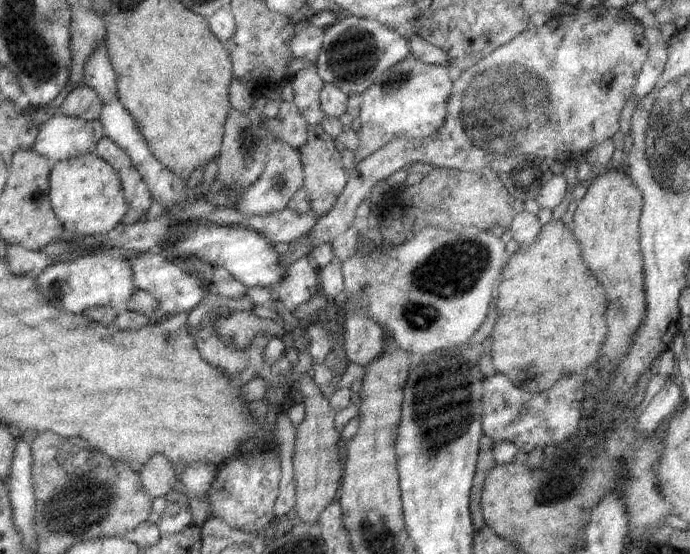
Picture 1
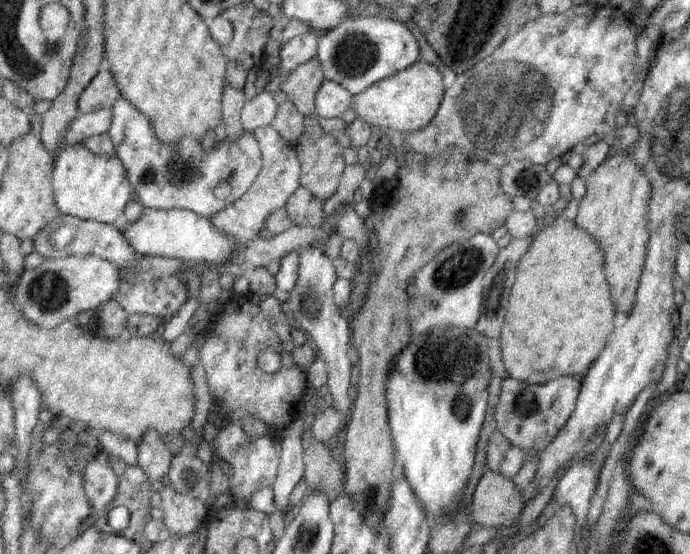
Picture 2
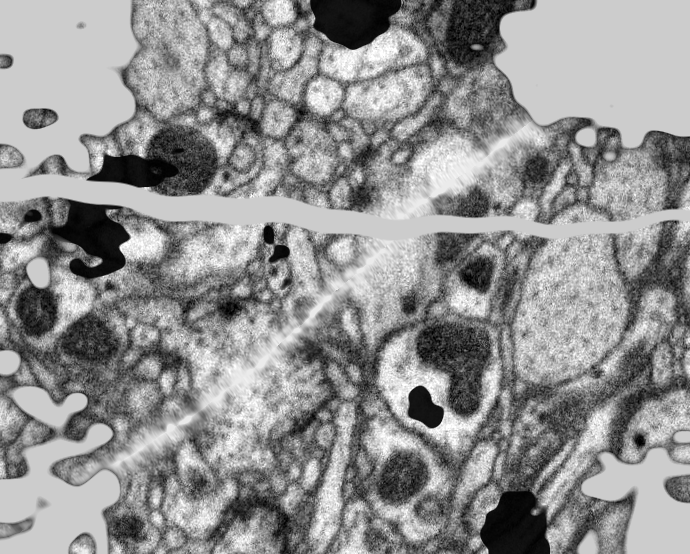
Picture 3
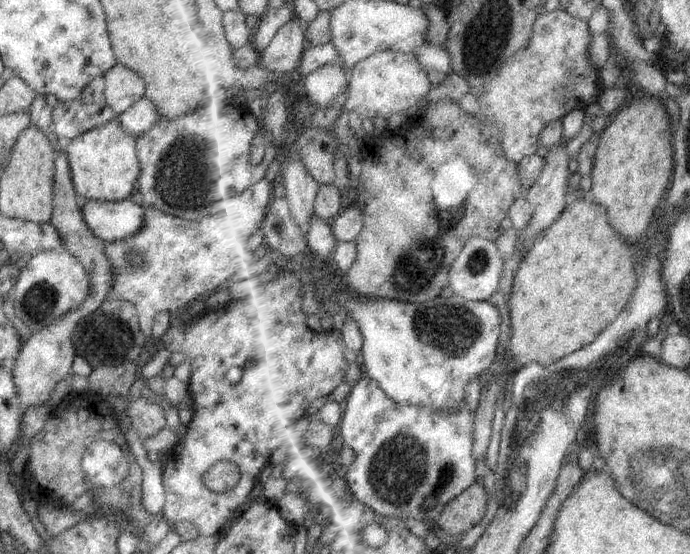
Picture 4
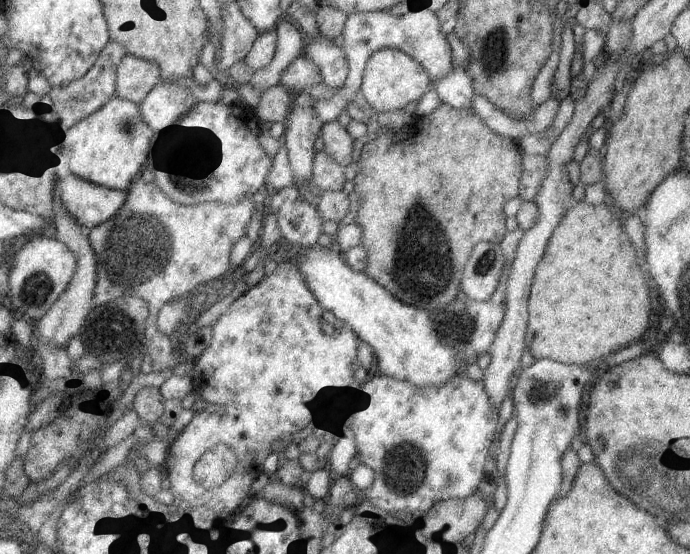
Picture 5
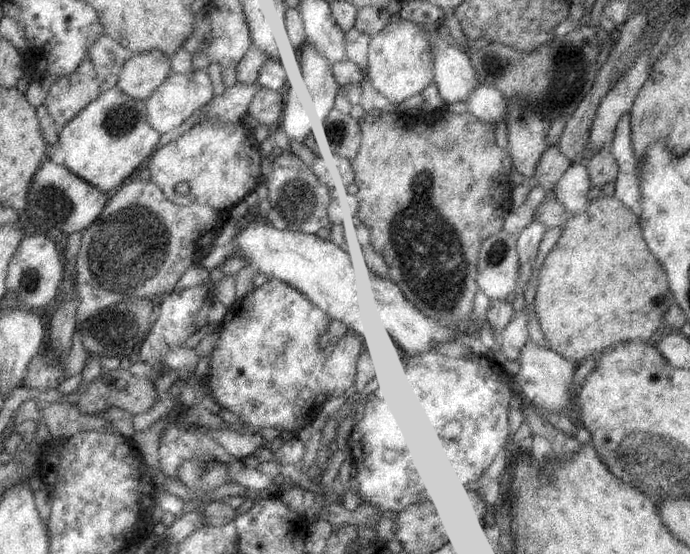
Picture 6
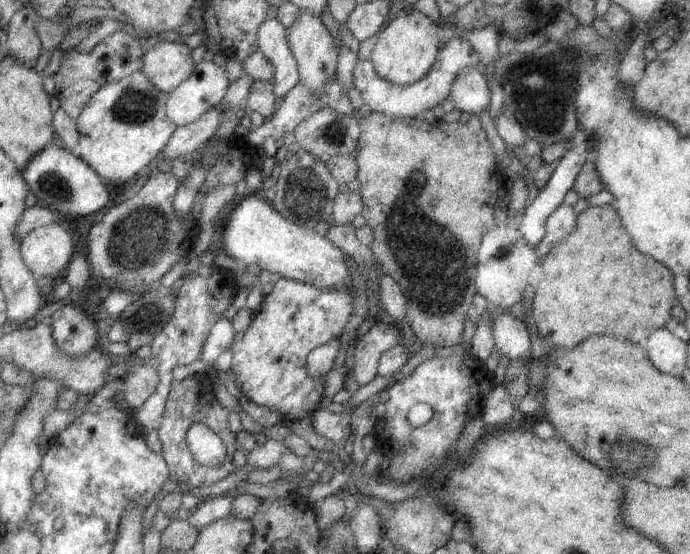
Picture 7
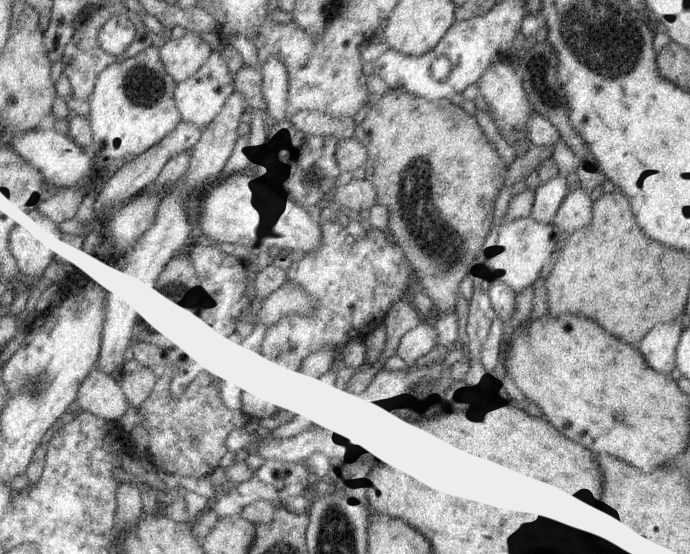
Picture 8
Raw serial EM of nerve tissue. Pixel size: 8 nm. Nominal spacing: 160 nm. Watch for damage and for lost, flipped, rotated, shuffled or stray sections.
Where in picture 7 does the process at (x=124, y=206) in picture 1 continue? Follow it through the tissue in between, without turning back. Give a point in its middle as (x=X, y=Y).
(x=124, y=127)

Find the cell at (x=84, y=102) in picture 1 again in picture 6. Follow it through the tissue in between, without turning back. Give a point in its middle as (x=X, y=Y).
(x=142, y=73)

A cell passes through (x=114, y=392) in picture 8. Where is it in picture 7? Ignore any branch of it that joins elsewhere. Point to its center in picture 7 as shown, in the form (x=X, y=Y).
(x=32, y=349)

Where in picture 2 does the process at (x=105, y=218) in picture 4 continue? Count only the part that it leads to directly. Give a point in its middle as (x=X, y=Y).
(x=180, y=234)

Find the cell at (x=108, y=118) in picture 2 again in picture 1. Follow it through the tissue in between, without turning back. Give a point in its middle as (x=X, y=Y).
(x=62, y=137)

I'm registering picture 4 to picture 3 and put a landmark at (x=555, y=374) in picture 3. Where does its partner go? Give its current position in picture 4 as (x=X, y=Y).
(x=548, y=360)

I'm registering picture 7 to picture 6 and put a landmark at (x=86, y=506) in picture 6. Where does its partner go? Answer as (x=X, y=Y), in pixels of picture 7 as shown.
(x=93, y=503)

